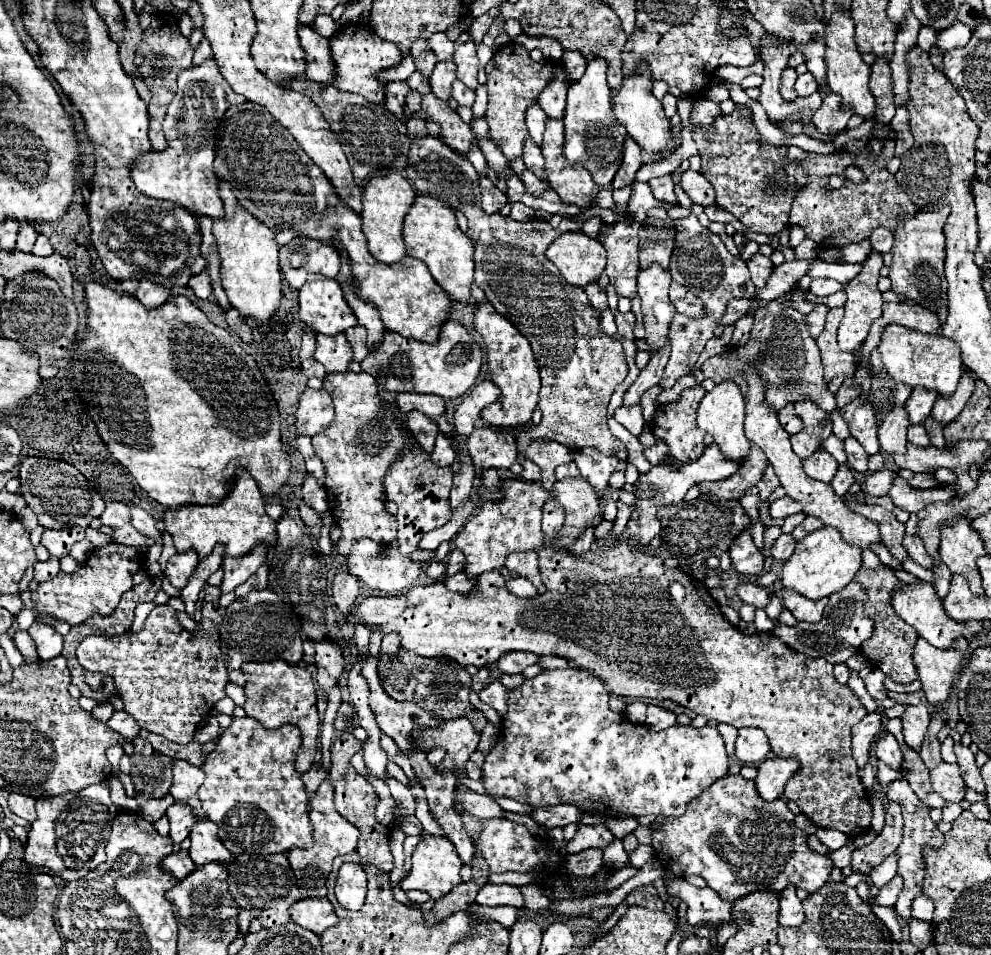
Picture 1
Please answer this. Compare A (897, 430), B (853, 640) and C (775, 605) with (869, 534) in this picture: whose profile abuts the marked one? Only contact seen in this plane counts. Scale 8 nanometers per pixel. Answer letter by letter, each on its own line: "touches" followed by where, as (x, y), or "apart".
A: apart
B: apart
C: apart

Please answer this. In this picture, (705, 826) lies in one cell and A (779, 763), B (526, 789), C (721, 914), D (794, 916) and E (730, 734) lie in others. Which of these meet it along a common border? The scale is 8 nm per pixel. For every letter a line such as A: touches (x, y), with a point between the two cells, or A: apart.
A: touches (760, 795)
B: touches (696, 796)
C: touches (718, 894)
D: touches (786, 885)
E: apart

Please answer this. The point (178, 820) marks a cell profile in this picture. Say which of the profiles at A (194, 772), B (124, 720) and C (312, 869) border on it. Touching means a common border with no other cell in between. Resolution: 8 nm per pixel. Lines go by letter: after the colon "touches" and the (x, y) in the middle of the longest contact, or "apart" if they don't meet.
A: touches (188, 806)
B: apart
C: apart

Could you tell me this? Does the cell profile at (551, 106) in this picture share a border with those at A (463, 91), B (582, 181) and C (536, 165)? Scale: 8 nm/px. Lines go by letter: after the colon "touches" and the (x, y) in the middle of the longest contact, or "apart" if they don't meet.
A: apart
B: touches (554, 118)
C: apart

